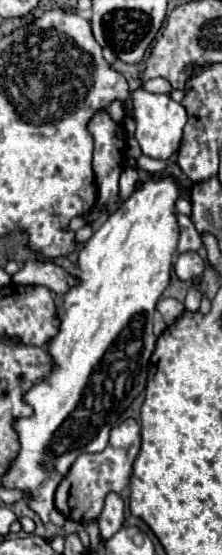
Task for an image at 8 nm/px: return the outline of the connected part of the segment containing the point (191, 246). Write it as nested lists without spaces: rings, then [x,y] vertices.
[[[176,215],[178,217],[178,225],[180,225],[180,243],[178,243],[178,253],[186,253],[186,251],[202,251],[204,243],[198,235],[198,231],[194,229],[194,223],[190,221],[188,215]]]

